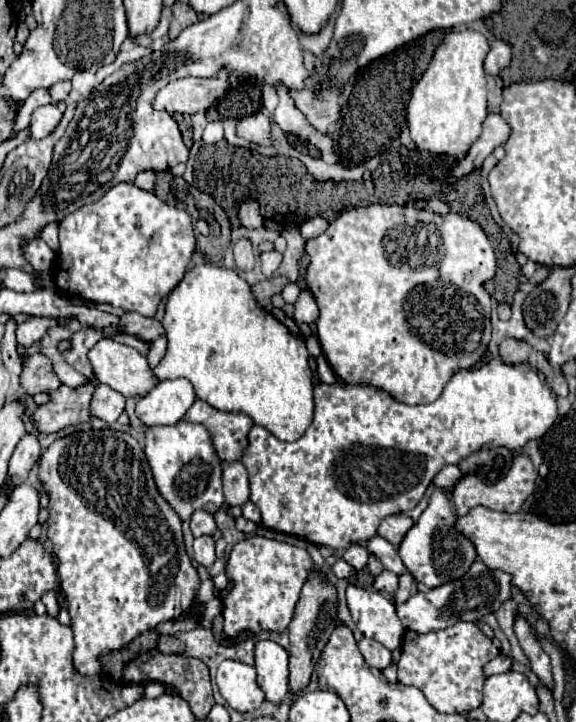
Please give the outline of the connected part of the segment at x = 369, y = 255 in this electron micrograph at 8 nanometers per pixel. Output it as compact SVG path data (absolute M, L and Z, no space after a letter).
M371 204L365 208L353 208L345 214L341 214L335 222L329 224L329 228L319 234L317 238L307 242L307 254L311 258L311 264L307 268L307 286L313 292L317 304L319 304L319 320L317 320L317 338L323 348L323 354L333 368L333 372L349 384L371 384L375 388L381 388L389 392L395 400L405 404L427 404L435 402L445 384L451 380L451 376L459 370L471 368L479 358L485 354L487 344L491 340L491 296L485 290L485 282L495 276L495 258L493 248L479 224L475 220L469 220L461 214L449 212L445 216L439 216L429 210L419 210L413 206L397 206L397 204Z

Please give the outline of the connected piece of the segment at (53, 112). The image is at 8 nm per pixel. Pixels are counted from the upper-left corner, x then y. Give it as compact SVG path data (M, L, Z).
M47 104L47 106L39 106L33 110L31 114L31 122L29 122L29 128L31 128L31 136L33 138L43 138L47 134L53 132L53 128L59 124L61 120L61 112Z

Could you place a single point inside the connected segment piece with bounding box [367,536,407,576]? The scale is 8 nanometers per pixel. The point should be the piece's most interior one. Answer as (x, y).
(379, 546)

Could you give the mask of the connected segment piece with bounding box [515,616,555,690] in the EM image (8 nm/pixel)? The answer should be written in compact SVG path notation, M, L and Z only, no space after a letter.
M515 616L515 634L519 638L519 644L523 648L523 652L527 654L529 662L531 662L531 670L537 674L537 678L549 688L553 690L553 674L551 674L551 664L549 664L549 656L543 652L541 644L537 642L535 634L531 632L531 626L525 618Z

